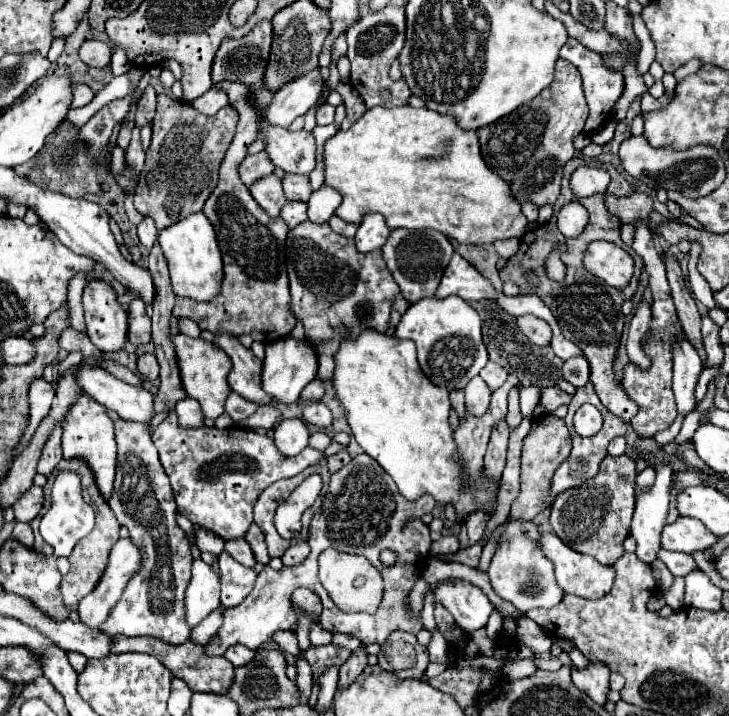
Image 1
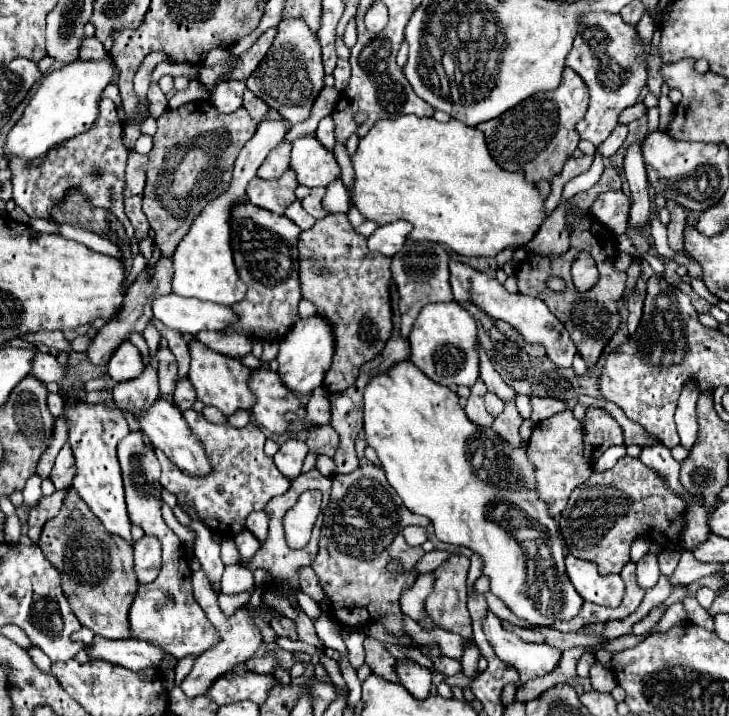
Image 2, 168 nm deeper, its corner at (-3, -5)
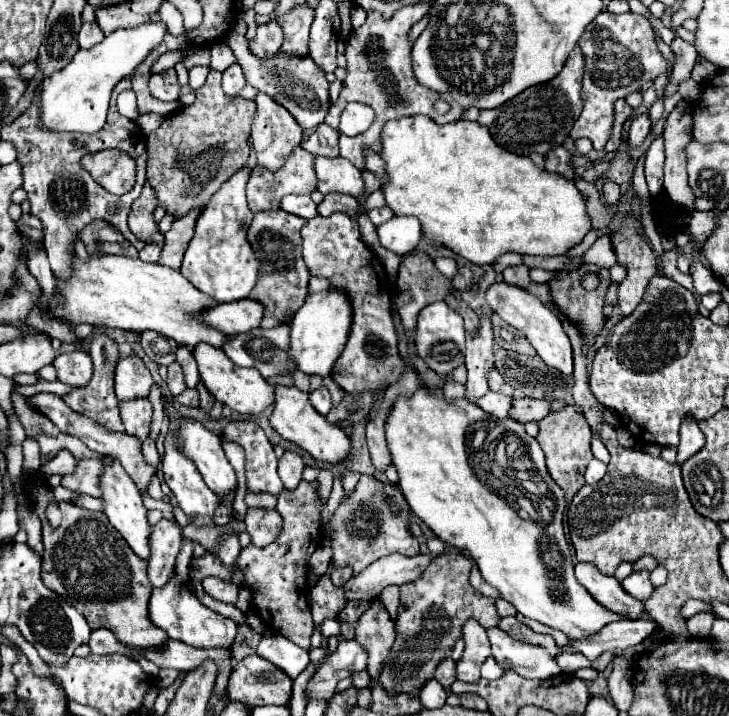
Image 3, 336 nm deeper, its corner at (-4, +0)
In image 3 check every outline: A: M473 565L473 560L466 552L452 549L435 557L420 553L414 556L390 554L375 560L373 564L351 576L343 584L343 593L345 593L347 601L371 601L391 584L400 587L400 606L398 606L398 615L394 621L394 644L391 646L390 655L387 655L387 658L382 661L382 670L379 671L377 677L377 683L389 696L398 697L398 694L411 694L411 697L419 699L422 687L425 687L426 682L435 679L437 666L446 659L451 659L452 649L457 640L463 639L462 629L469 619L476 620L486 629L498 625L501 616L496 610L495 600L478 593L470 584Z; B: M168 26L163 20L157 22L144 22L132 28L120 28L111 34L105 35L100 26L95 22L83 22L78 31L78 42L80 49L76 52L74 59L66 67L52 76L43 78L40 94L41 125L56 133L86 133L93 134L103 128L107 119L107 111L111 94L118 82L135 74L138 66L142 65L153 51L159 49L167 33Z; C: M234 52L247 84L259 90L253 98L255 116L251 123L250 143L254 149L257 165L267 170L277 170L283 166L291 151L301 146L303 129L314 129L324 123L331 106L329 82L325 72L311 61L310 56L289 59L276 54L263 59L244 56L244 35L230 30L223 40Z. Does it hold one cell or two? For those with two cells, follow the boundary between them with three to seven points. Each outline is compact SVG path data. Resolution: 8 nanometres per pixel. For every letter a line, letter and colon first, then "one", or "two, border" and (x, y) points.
A: two, border (433, 556), (429, 564), (417, 577), (399, 586)
B: two, border (105, 35), (98, 43), (88, 48), (80, 49)
C: two, border (259, 92), (263, 91), (277, 101), (296, 120), (302, 129)

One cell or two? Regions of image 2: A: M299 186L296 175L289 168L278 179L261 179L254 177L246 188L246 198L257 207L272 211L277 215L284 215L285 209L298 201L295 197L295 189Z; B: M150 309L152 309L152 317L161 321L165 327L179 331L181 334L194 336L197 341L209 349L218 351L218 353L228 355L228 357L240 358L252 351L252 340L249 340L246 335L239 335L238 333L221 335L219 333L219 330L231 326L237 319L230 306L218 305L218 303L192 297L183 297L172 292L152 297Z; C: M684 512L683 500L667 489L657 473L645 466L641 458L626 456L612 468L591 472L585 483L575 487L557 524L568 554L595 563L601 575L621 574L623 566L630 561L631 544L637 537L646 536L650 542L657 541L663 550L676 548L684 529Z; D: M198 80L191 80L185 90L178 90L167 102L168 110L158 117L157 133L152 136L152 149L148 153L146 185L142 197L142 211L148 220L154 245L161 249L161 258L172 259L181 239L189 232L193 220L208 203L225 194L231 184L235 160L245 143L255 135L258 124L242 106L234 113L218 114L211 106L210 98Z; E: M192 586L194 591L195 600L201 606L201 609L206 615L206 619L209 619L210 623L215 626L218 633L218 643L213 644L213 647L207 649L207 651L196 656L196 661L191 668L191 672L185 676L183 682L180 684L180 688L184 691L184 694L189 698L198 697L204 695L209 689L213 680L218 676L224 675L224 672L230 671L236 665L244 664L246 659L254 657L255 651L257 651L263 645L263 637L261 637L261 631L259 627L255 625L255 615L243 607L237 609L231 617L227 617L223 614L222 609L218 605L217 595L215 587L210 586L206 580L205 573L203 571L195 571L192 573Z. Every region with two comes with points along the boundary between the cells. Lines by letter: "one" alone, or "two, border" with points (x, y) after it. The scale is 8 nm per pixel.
A: one
B: two, border (218, 332), (200, 330), (196, 336)
C: one
D: two, border (207, 101), (194, 101), (178, 108), (168, 109)
E: one

